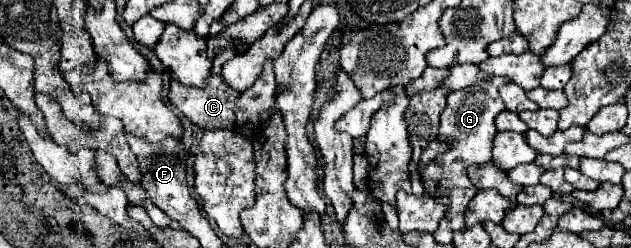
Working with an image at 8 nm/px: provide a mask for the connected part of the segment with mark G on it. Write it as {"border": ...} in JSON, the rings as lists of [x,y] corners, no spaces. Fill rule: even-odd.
{"border":[[[488,77],[476,83],[476,91],[470,89],[460,89],[452,91],[446,99],[446,109],[440,115],[440,129],[438,129],[438,139],[456,139],[452,143],[452,151],[446,151],[444,155],[438,155],[434,161],[420,171],[422,185],[428,195],[432,197],[442,197],[446,195],[452,187],[472,187],[468,175],[464,175],[464,167],[470,165],[480,165],[488,163],[492,159],[492,137],[496,133],[494,127],[494,117],[504,111],[504,101],[498,95],[498,87],[506,83],[506,79],[500,77]]]}

